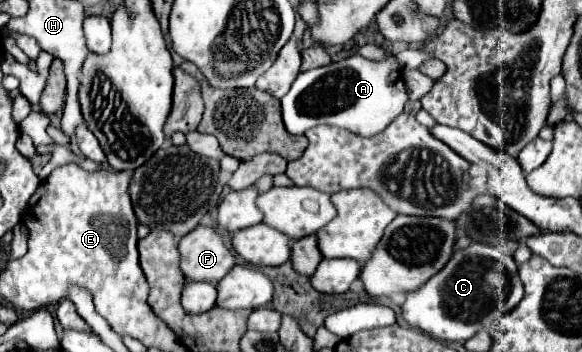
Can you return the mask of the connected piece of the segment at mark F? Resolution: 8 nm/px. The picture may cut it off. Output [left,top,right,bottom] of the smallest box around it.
[179,227,235,283]

